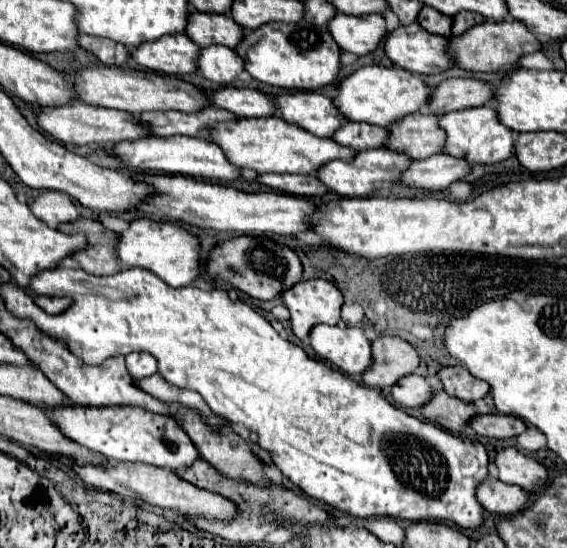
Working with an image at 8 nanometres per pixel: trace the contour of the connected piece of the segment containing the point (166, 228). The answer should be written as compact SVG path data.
M138 217L126 231L118 235L116 257L122 267L144 267L156 273L170 287L190 285L198 277L198 239L168 221L152 221Z

